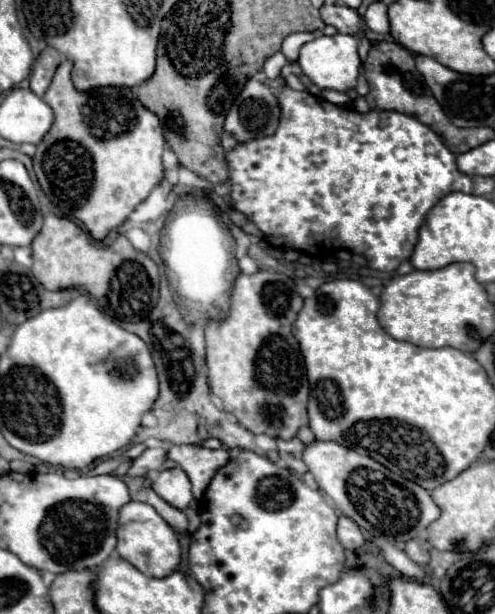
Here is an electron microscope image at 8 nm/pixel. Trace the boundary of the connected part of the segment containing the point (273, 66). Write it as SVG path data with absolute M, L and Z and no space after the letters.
M278 51L278 53L274 53L272 57L268 57L268 59L264 61L264 73L266 73L270 79L276 79L276 77L280 75L280 69L282 69L286 63L288 63L286 57Z

